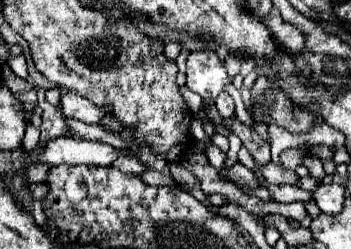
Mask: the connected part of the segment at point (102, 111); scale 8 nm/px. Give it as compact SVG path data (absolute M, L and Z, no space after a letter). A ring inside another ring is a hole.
M66 92L62 96L62 114L88 122L88 124L98 124L104 116L110 114L108 106L96 106L94 102L86 100L84 96L76 92Z

